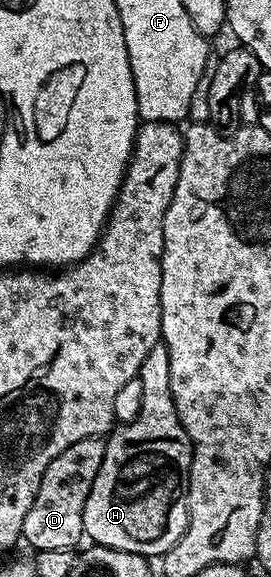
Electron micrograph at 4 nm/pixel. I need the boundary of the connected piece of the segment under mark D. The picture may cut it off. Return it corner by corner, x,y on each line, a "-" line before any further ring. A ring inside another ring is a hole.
100,437
74,441
74,445
70,445
70,449
62,449
62,453
58,453
58,457
50,461
46,473
42,473
38,493
20,530
23,542
28,542
33,552
46,549
71,551
81,546
80,539
85,538
82,509
86,509
86,497
90,497
94,477
98,477
98,469
104,456
104,444
105,440

